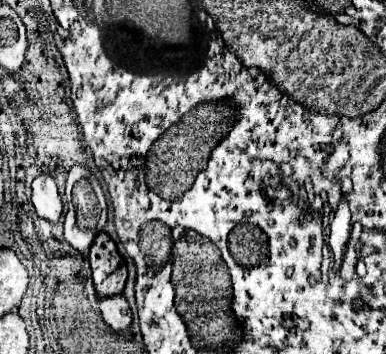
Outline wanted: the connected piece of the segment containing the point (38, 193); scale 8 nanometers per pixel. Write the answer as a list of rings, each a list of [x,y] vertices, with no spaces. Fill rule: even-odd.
[[[38,176],[32,182],[32,204],[40,218],[58,222],[62,218],[62,200],[52,176]]]

